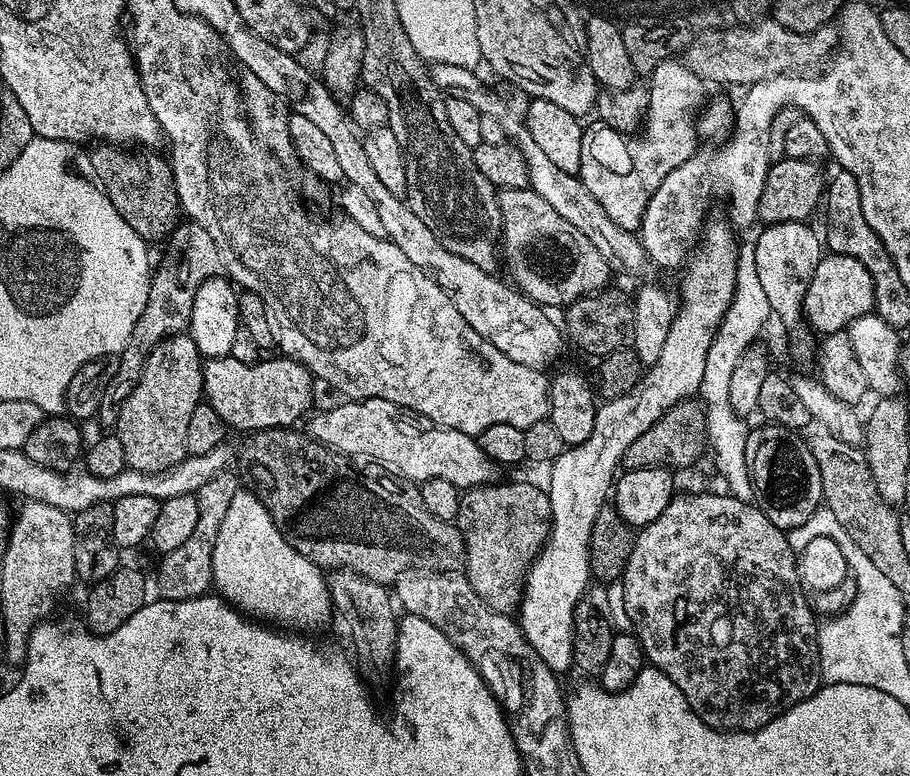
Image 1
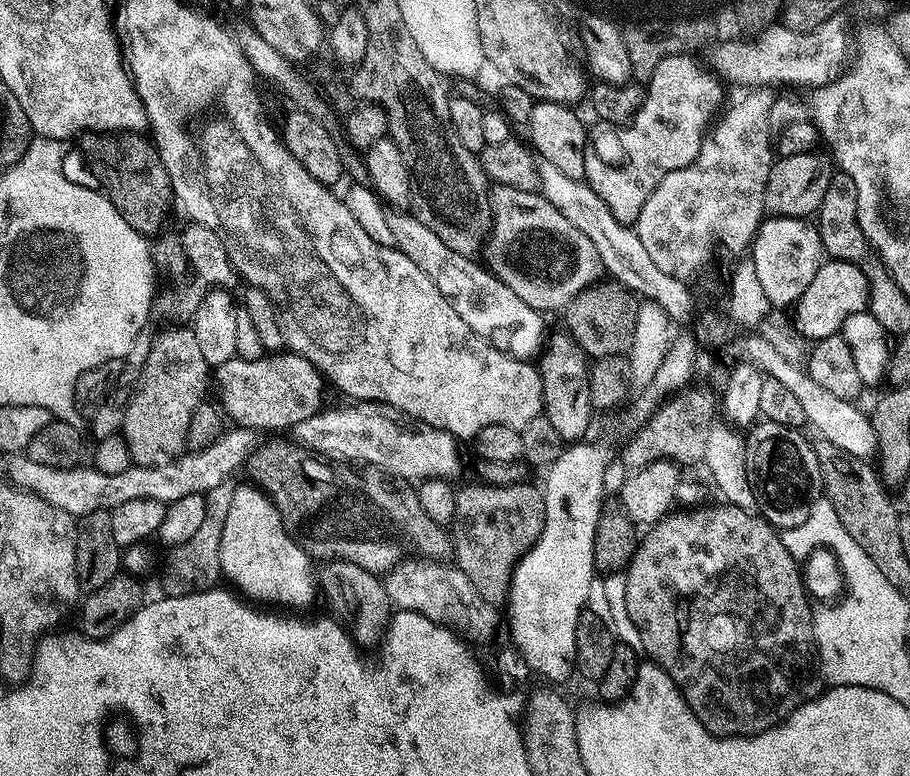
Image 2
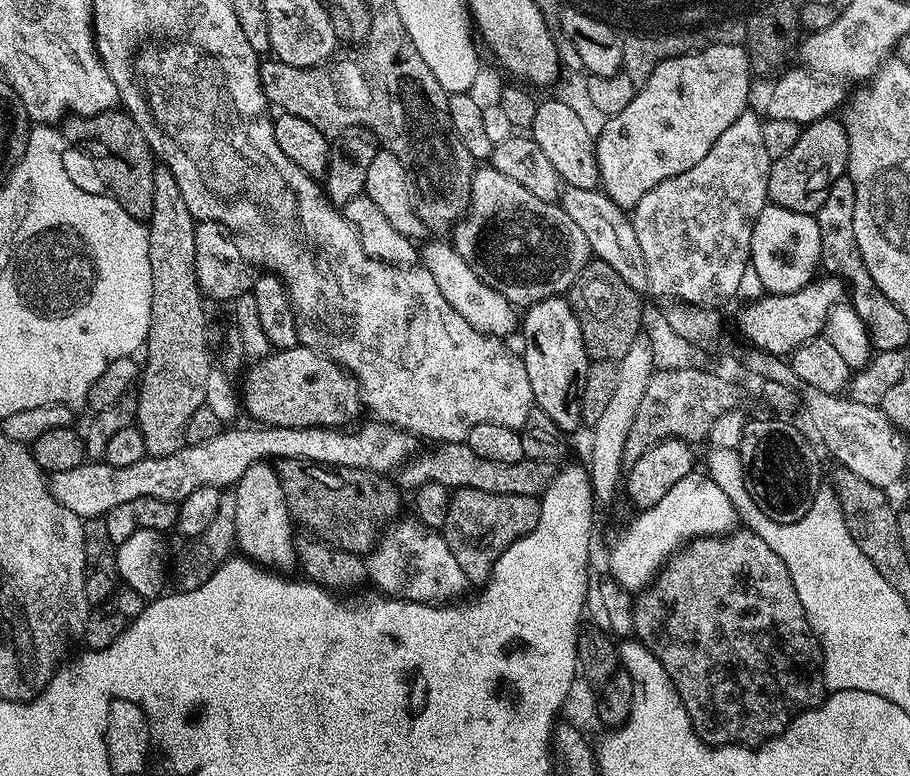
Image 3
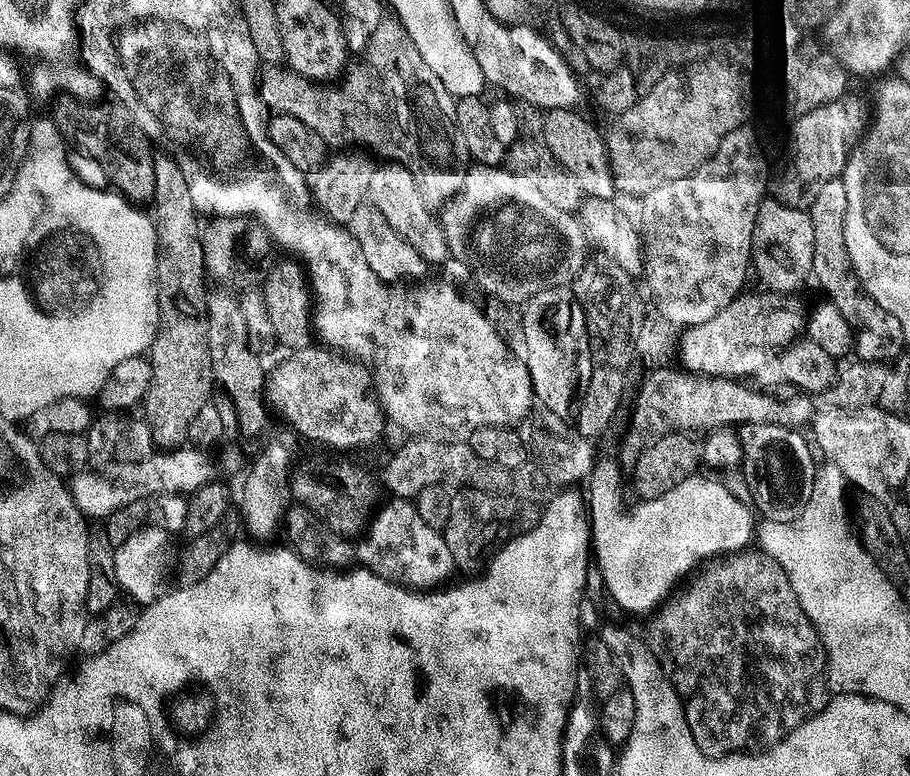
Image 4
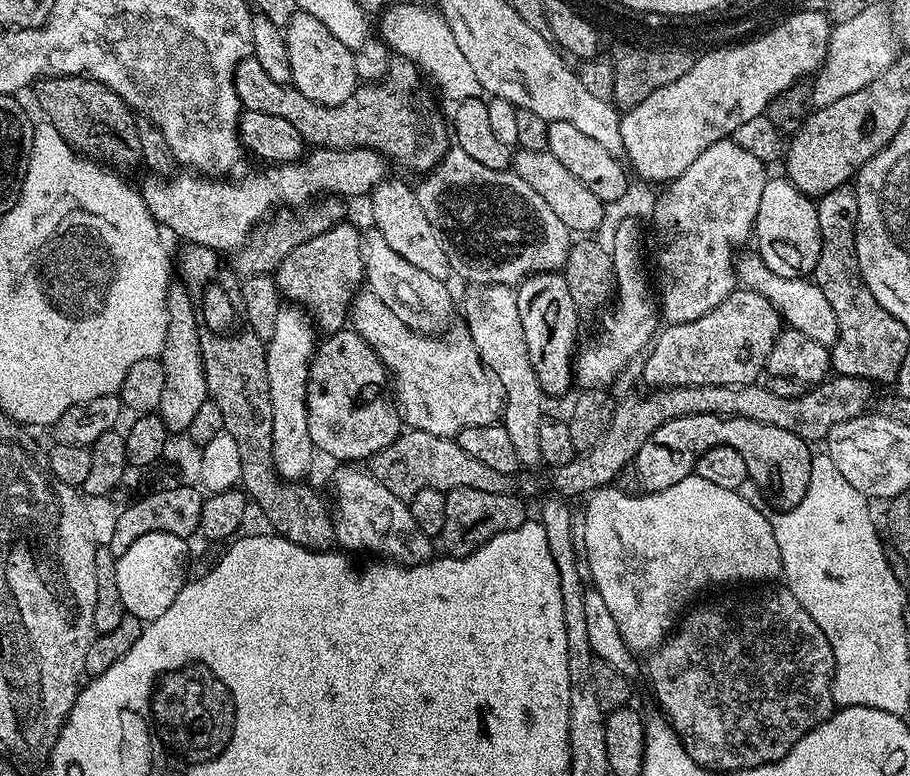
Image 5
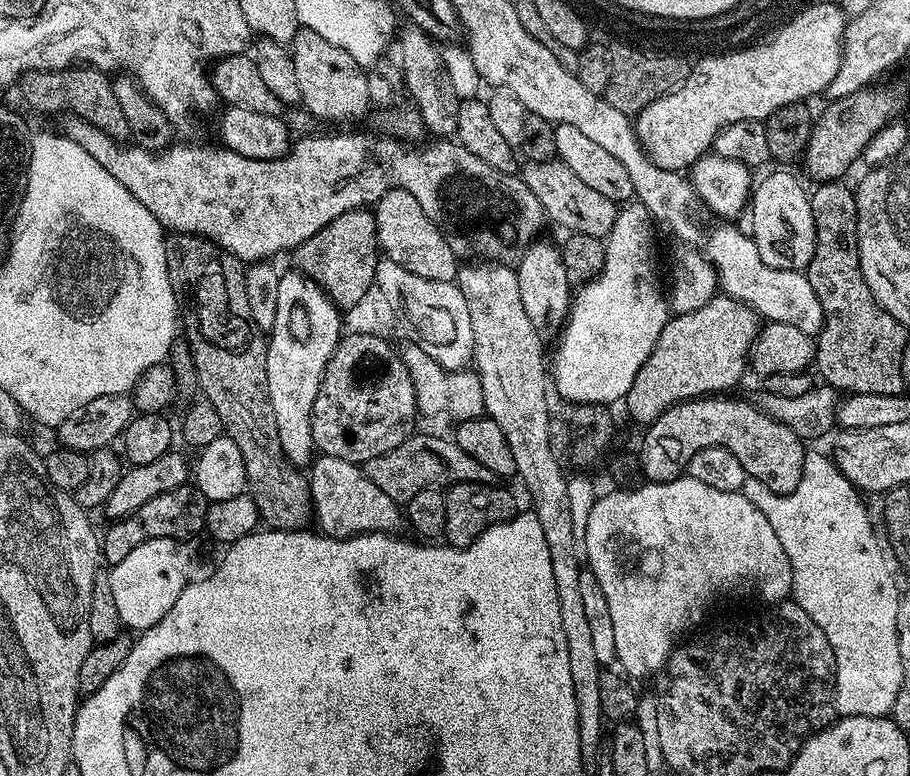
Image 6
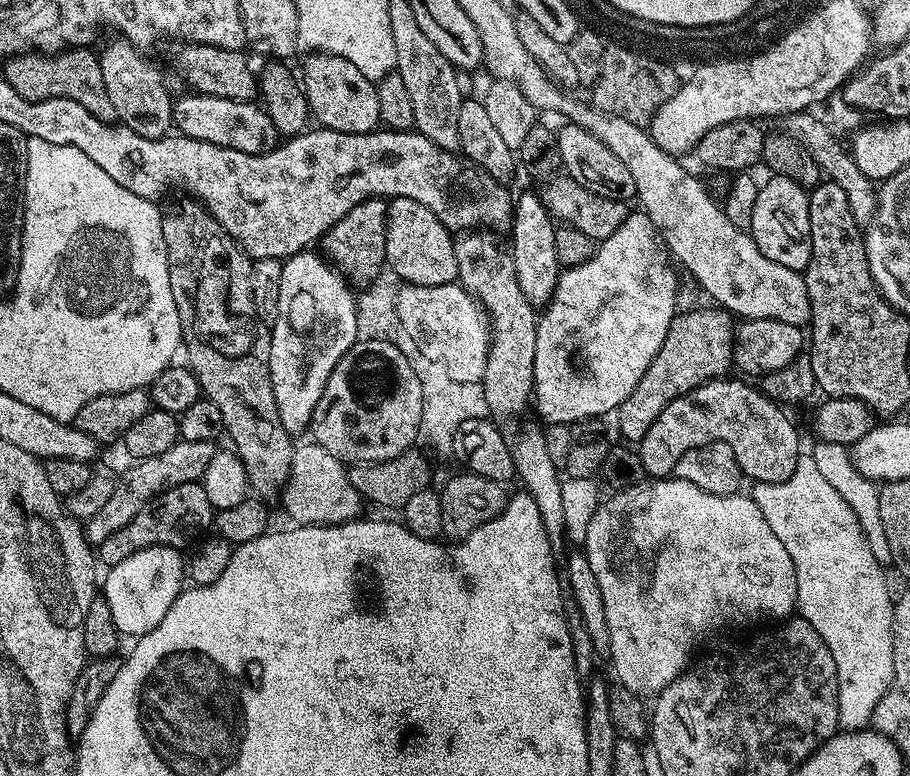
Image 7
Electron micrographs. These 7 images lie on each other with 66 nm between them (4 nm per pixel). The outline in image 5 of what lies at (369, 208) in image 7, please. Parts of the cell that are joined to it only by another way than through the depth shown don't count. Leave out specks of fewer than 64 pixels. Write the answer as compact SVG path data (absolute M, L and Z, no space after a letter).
M341 222L325 233L310 238L308 243L297 246L281 260L274 279L279 295L285 301L303 306L317 321L324 320L325 333L341 331L345 327L352 301L365 283L364 238L361 229Z

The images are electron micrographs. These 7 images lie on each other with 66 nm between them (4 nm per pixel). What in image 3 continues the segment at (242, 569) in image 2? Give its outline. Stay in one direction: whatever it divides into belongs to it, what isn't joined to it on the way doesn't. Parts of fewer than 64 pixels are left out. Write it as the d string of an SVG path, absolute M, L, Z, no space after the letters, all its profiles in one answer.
M261 462L250 466L242 474L242 478L236 481L234 491L236 494L235 547L239 551L241 548L244 551L241 553L247 559L261 566L267 566L272 570L284 570L280 568L288 568L291 564L294 564L294 544L291 544L294 521L290 513L288 513L286 498L282 494L282 486L278 482L278 474L276 473L275 467L268 462Z

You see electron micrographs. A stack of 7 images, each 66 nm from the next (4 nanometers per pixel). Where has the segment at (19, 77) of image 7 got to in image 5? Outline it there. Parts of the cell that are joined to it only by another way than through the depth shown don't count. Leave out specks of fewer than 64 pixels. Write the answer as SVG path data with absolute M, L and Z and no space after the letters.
M46 76L35 81L35 88L36 100L44 111L43 119L62 134L67 144L81 153L95 154L105 165L116 170L141 163L137 117L114 90L87 76Z

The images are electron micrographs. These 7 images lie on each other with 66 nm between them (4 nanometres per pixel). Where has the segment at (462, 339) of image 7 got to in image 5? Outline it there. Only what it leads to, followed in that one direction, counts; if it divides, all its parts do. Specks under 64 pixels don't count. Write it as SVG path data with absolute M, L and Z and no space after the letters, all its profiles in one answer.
M365 231L363 238L367 291L373 292L406 327L412 328L415 332L443 333L453 323L452 296L447 288L449 285L438 278L430 278L430 274L418 270L415 266L410 266L406 258L402 258L386 243L386 238L382 238L380 232Z

